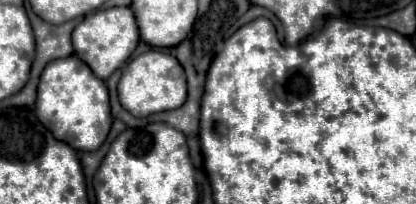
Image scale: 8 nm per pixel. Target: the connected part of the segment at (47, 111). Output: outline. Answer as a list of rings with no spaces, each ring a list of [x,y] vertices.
[[[67,56],[53,60],[45,66],[35,100],[35,114],[55,138],[67,142],[75,150],[91,152],[97,150],[111,128],[111,108],[109,92],[103,80],[99,80],[91,68],[77,56]]]

